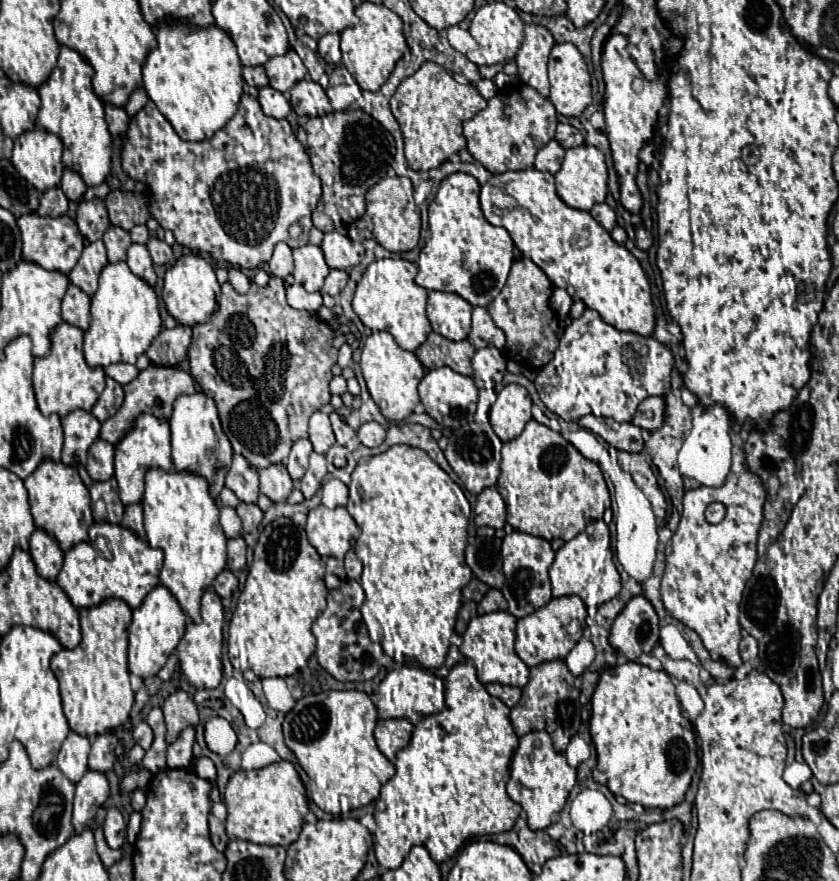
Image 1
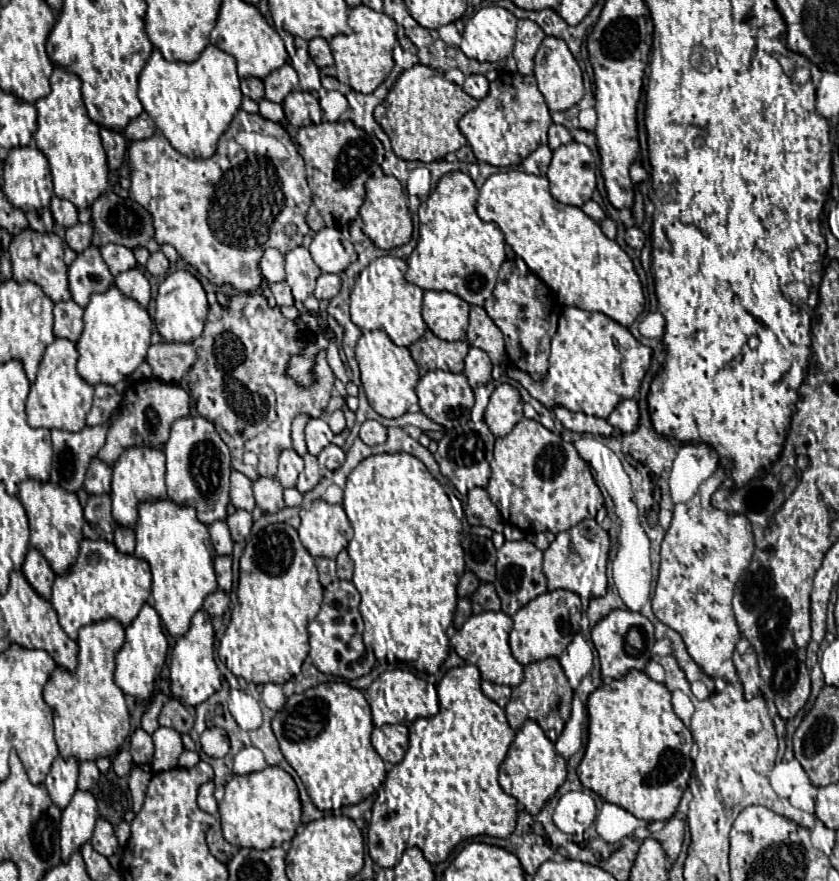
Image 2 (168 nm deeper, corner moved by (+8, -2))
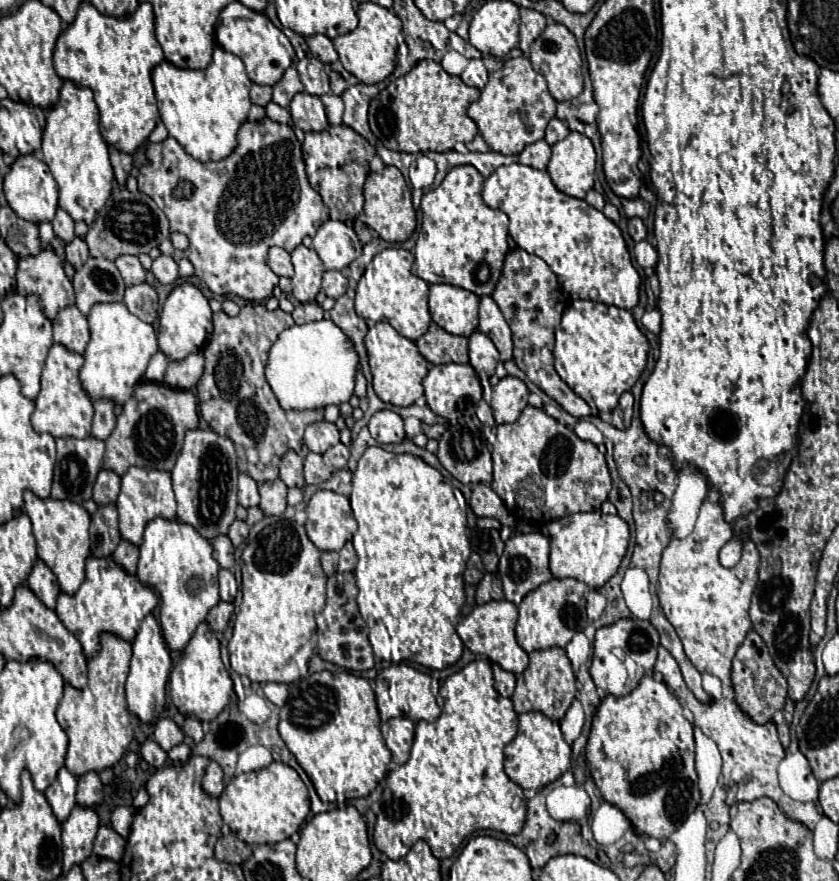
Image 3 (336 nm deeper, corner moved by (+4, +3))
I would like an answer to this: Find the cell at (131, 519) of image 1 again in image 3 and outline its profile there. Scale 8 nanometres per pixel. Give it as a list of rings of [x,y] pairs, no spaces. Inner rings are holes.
[[[125,538],[119,542],[119,546],[117,546],[115,552],[113,552],[113,560],[115,560],[119,566],[125,566],[125,570],[129,570],[131,574],[135,572],[137,558],[139,558],[139,546],[131,544],[131,542],[125,540]]]

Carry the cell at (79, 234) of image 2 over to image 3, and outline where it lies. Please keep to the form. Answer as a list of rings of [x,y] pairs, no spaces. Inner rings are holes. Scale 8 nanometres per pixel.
[[[75,236],[67,246],[65,246],[65,258],[73,264],[73,268],[81,268],[87,258],[89,258],[89,248],[87,248],[87,242],[79,236]]]

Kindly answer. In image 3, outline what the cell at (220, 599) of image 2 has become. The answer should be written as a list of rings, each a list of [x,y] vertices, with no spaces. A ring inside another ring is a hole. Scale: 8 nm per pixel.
[[[219,602],[217,606],[213,606],[209,610],[209,616],[207,616],[207,624],[213,628],[213,630],[225,630],[229,618],[233,614],[233,604],[231,602]]]

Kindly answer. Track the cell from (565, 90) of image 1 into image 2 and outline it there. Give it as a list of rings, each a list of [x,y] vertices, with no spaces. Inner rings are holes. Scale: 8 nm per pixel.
[[[545,37],[541,47],[537,49],[537,55],[535,55],[535,79],[537,79],[539,91],[543,93],[543,97],[545,97],[551,111],[567,111],[569,107],[579,103],[581,97],[583,97],[581,69],[577,65],[575,57],[571,55],[567,43],[563,39],[559,39],[559,37]]]

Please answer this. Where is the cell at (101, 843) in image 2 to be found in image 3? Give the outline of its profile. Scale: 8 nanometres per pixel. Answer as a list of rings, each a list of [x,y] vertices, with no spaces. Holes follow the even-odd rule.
[[[101,826],[95,838],[93,852],[101,858],[119,862],[123,858],[123,850],[125,850],[125,840],[111,826]]]

